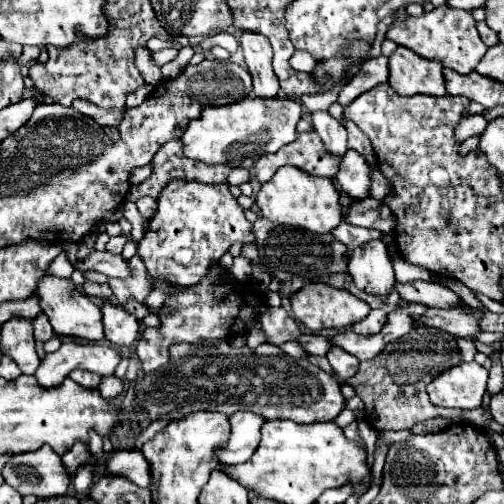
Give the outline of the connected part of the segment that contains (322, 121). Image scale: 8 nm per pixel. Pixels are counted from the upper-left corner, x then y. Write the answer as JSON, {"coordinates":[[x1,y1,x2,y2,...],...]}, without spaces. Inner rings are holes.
{"coordinates":[[316,110,312,114,312,124,318,136,322,138,326,152,330,152,332,156,342,156,344,150,348,150,345,126,336,122,326,110]]}

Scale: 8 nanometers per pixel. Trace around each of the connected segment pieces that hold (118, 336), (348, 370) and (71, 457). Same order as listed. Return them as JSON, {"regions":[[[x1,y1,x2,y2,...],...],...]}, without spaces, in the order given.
{"regions":[[[108,300,100,306,104,314,104,336,114,346,130,346,138,336,138,320,128,314,124,308,116,306,116,302]],[[332,346,330,350,328,350,328,354,326,354,326,358,328,358,328,362,332,364,332,370,336,370,336,374,340,376,340,378,350,378,350,374,358,368,358,358,356,356,352,356,352,354,348,354,344,348,340,348,340,346]],[[76,442,64,456,62,456,62,464,66,468,66,472,70,476,74,476,74,472,78,468,82,468,90,458,90,450,88,450,88,444,82,444,82,442]]]}

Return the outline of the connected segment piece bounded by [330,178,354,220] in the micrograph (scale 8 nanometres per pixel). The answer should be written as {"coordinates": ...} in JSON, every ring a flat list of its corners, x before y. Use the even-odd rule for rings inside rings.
{"coordinates":[[330,178,330,180,332,180,334,188,336,188,336,190,338,190,338,194,340,194,338,202,340,202,340,208,342,208,342,218,346,220,346,218,348,218,348,214,350,214,350,206,352,206,354,198,352,198,348,192,344,192,344,190,342,190,342,186,336,182,336,178]]}

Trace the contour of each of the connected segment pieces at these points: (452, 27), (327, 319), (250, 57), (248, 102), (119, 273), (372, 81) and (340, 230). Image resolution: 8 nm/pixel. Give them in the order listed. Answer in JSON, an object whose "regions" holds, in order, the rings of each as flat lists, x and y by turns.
{"regions":[[[438,6,432,12,426,12,418,18,408,16,408,22,400,22,400,26,396,26,394,22,388,28,386,38,396,42,398,46,410,48,412,52,416,52,426,60,438,60,442,62,444,68,452,68,458,74,470,74,488,50,488,46,478,36,472,14,464,10,454,10,448,6]],[[310,282,304,288,300,288,296,294,292,294,290,298,292,302,292,312,294,316,312,332,320,332,324,328,346,328,354,322,360,322,366,318,366,314,370,312,370,306,356,298,354,294,350,294,348,290,342,288,334,288,330,284,324,282]],[[246,30,240,36,240,46,244,50,248,72,252,76,254,96,264,96,264,98,276,96,280,86,278,86,278,78,272,70,272,46,270,46,268,38]],[[242,98,226,106,206,106,200,118,190,120,182,136,184,154,204,164,238,166,244,158,258,158,292,142,296,138,296,124,300,118,302,106,298,102]],[[92,252,88,258,78,262,76,268,82,272,98,270,112,278,128,278,132,274,128,260,124,260,120,254,112,254,112,252]],[[378,56,374,60,368,60,362,70,342,88,338,96,338,104,348,106,352,100,356,100,360,94,368,92,370,88,378,86,380,82,388,80,388,58]],[[342,221,331,233,336,240,344,243,350,250,381,237,381,232,378,230,353,226,345,221]]]}

